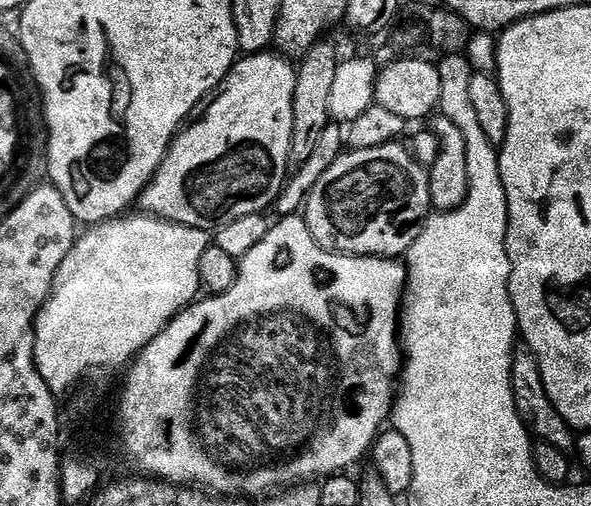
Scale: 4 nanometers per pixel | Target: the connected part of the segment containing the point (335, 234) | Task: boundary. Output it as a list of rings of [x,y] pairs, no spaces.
[[[395,141],[372,149],[343,150],[342,155],[332,165],[328,173],[312,185],[310,196],[306,198],[304,218],[310,236],[325,251],[336,251],[340,255],[363,255],[381,259],[398,259],[405,256],[414,243],[416,228],[425,223],[431,214],[430,172],[414,158],[409,146]]]

